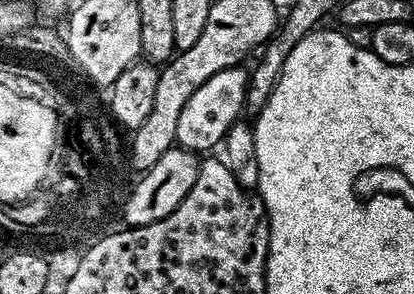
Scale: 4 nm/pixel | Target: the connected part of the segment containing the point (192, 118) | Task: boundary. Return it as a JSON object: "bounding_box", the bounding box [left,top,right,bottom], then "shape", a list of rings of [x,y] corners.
{"bounding_box":[175,65,247,153],"shape":[[[241,65],[228,67],[215,73],[215,77],[207,77],[207,81],[187,97],[187,105],[183,105],[179,113],[179,125],[175,125],[176,146],[194,153],[209,153],[216,143],[218,146],[224,140],[227,129],[238,122],[240,115],[237,114],[245,107],[247,71],[243,68]]]}

